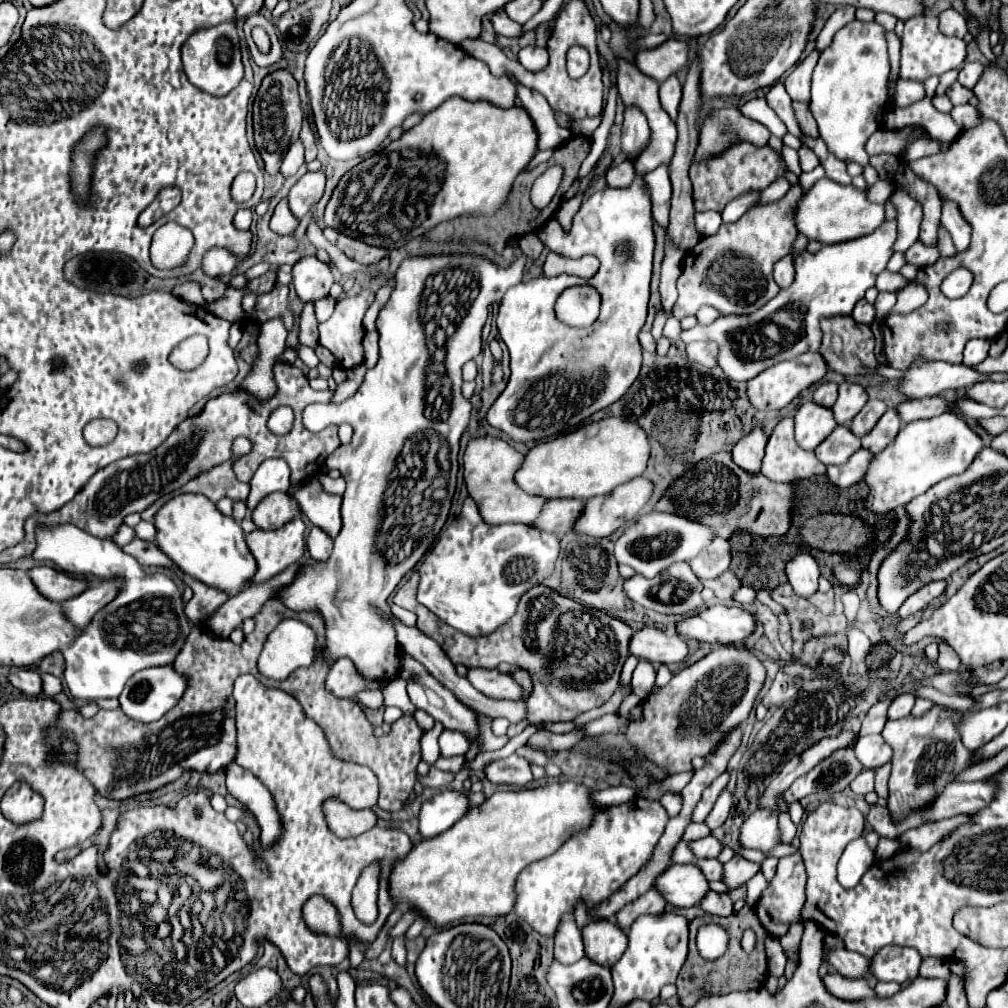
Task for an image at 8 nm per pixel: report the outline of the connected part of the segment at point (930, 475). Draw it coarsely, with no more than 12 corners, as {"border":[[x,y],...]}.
{"border":[[950,412],[900,428],[864,474],[886,514],[962,474],[982,448]]}

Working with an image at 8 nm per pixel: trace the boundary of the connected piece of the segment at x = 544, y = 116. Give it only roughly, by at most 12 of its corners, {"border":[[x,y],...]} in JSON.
{"border":[[538,92],[518,94],[538,134],[538,150],[560,146],[572,136],[556,124],[554,110]]}

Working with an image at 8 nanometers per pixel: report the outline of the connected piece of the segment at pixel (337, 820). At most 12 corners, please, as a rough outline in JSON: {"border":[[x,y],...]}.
{"border":[[330,800],[330,830],[354,838],[376,826],[374,810],[354,810]]}

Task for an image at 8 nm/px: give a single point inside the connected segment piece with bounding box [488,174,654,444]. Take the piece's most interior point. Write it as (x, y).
(560, 375)

